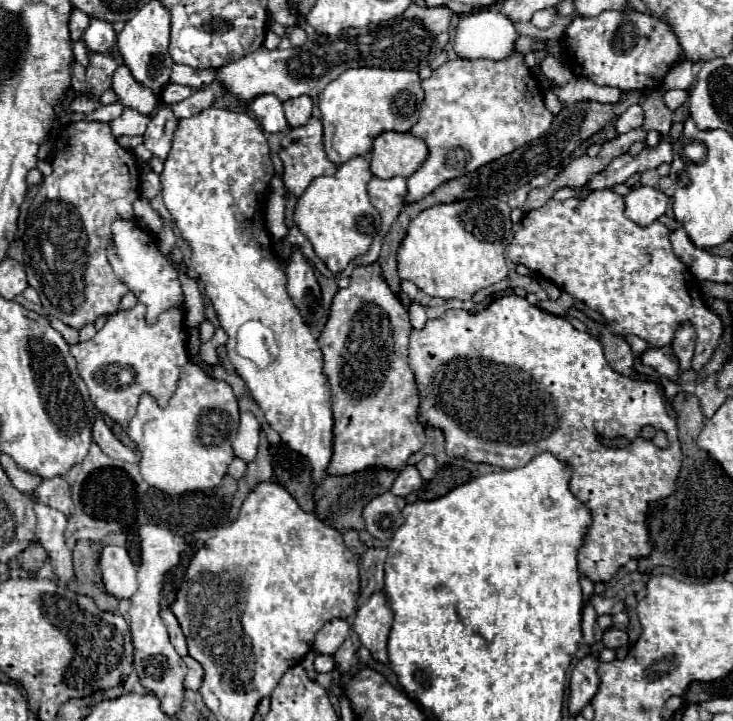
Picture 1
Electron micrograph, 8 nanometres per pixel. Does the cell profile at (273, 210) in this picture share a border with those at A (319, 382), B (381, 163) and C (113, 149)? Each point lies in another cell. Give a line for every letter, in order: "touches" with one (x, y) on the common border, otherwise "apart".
A: touches (265, 209)
B: apart
C: apart

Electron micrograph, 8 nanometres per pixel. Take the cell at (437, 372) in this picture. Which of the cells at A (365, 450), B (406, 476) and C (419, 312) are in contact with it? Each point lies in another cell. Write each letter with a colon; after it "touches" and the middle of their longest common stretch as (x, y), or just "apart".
A: touches (414, 381)
B: apart
C: touches (423, 325)

